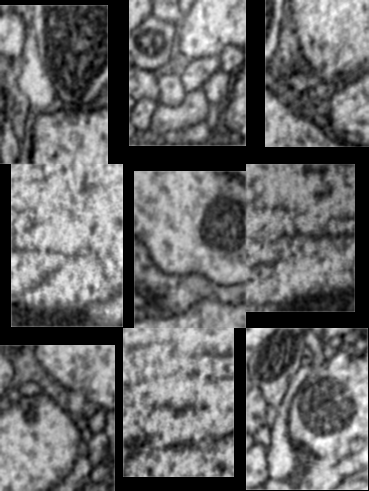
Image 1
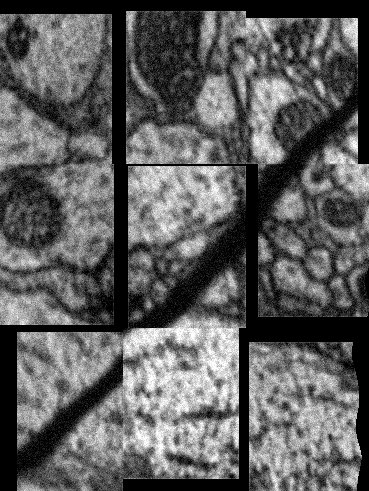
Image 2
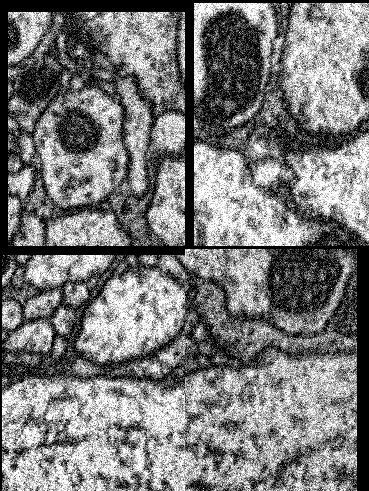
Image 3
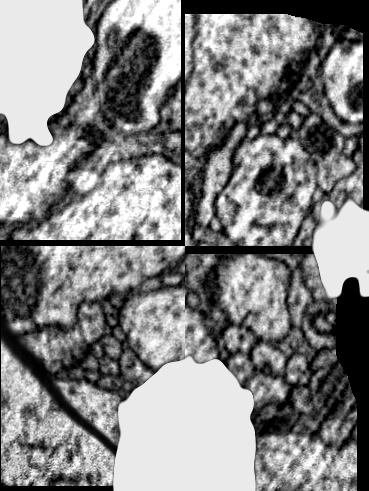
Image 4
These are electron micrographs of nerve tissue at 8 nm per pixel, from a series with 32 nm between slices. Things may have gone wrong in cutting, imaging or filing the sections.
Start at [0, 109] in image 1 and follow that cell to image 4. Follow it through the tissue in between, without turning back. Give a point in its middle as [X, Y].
[264, 206]

